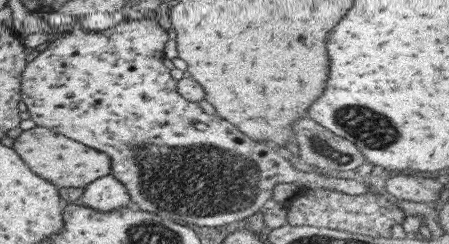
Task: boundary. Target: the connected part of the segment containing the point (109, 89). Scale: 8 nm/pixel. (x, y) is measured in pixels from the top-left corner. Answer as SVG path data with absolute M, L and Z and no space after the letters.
M140 19L140 21L124 21L104 33L98 33L83 29L70 29L62 33L55 33L54 40L46 41L48 45L36 57L31 59L20 75L20 98L21 102L26 106L26 111L36 126L48 128L68 139L77 141L86 147L97 149L99 152L105 153L111 161L110 175L116 178L116 181L122 183L130 200L134 205L138 206L140 210L148 213L154 213L162 219L168 219L178 224L197 225L208 227L220 227L233 221L238 221L248 217L256 211L264 207L266 200L271 197L271 189L278 183L292 183L297 187L303 186L310 189L333 189L338 192L349 195L362 194L362 183L359 179L351 177L336 178L325 177L322 174L315 172L298 171L292 166L289 159L283 158L276 153L276 148L268 146L266 143L258 143L252 141L250 137L246 137L240 133L228 121L223 120L220 115L206 114L202 112L196 102L187 101L176 91L177 81L170 77L169 69L166 68L162 60L164 58L163 47L164 43L168 41L166 30L162 29L154 19Z

